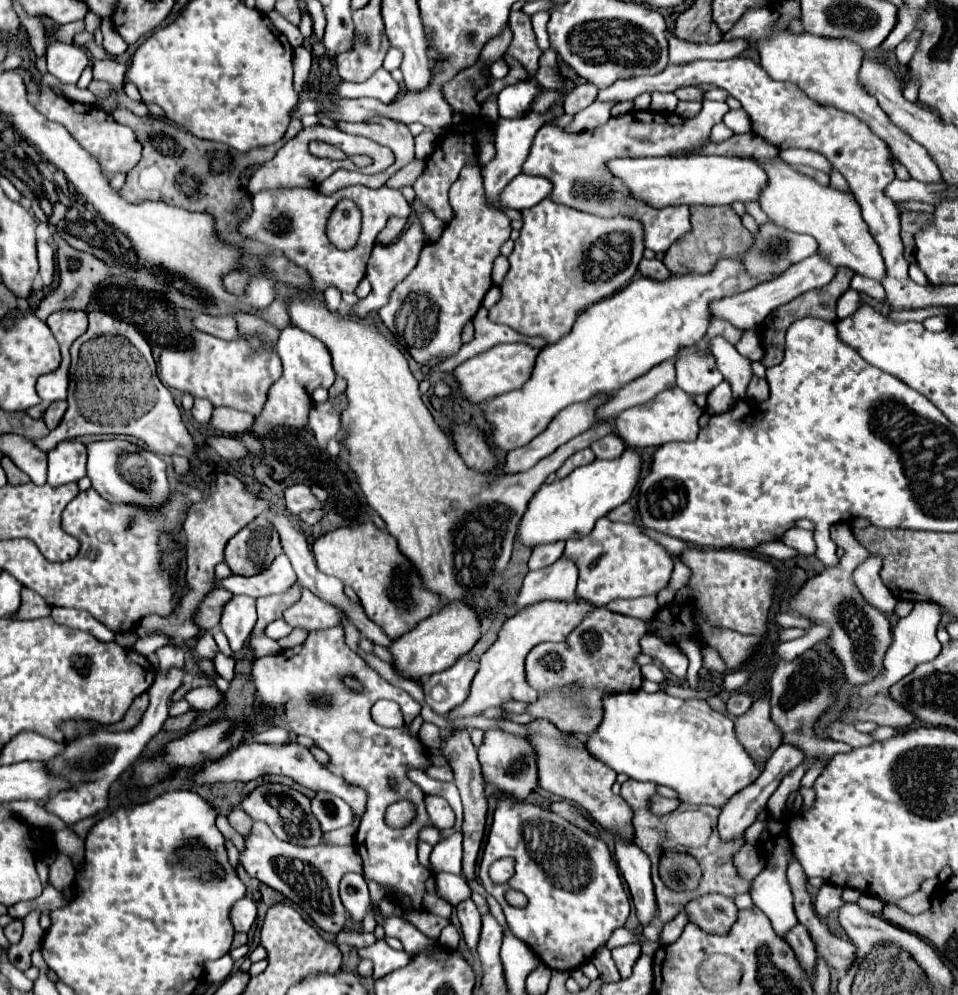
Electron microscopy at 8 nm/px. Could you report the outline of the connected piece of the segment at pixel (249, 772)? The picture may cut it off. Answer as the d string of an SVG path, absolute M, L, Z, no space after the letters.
M243 743L239 747L233 747L223 759L217 759L217 761L197 769L191 775L191 783L205 787L205 785L215 785L215 783L251 781L251 779L257 779L261 775L284 775L295 779L297 783L301 783L305 787L309 785L311 791L329 791L329 793L341 797L353 809L355 819L349 827L345 827L341 831L333 831L333 833L325 835L325 839L331 845L351 845L353 843L353 835L357 831L357 825L361 823L361 813L365 813L365 807L367 807L367 793L359 785L353 785L353 783L347 783L345 779L329 775L329 771L319 761L315 761L311 751L303 745L299 745L299 743L287 743L283 747L273 747L273 745L267 745L267 743Z

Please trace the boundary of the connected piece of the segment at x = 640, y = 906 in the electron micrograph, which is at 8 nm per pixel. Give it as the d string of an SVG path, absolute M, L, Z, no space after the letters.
M615 837L615 855L619 869L629 885L639 923L641 925L653 923L657 917L657 903L647 855L643 855L643 851L639 851L639 847L633 841L625 843L619 837Z

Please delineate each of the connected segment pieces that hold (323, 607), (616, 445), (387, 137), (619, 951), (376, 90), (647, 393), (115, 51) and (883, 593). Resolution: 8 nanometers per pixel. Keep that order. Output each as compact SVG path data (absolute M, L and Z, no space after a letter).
M303 589L301 599L283 613L283 619L291 627L303 627L307 631L335 627L341 623L341 617L343 615L337 611L337 607L325 603L307 589Z
M611 433L611 435L605 435L603 439L595 441L591 445L591 449L597 455L597 459L615 459L625 451L625 441L617 433Z
M375 117L369 119L367 123L337 123L339 129L353 133L353 135L363 135L367 139L373 139L379 145L389 147L395 153L395 163L383 171L381 175L369 175L369 177L353 177L355 185L365 185L371 189L383 187L383 183L401 167L411 163L415 159L415 141L407 125L399 121L391 121L385 117Z
M639 941L613 949L613 961L615 961L615 965L617 965L617 969L619 969L619 973L621 973L623 979L631 975L631 969L633 969L635 961L639 959L639 955L641 955Z
M383 67L379 71L375 71L375 75L371 75L367 81L363 83L347 83L343 81L337 89L335 89L337 95L343 95L343 97L375 97L383 103L391 103L397 93L399 93L399 83L391 77L389 71L385 71Z
M675 359L653 367L649 373L645 373L639 379L621 387L613 395L613 399L597 411L597 417L599 417L599 421L611 421L625 409L631 409L639 403L647 403L655 395L659 395L661 391L671 389L671 387L675 387Z
M103 19L101 23L103 35L103 48L112 56L118 56L126 52L128 45L121 36L114 30L111 19Z
M873 557L865 559L853 573L853 583L855 587L859 587L859 591L863 591L863 597L867 603L873 603L873 607L877 607L883 613L893 613L897 599L879 579L879 567L881 567L879 559L873 559Z

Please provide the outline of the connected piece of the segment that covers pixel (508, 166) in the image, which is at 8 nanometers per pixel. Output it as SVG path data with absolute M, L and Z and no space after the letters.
M559 99L559 101L557 101L549 111L545 111L545 113L529 113L529 115L525 115L523 119L503 119L503 117L501 117L501 119L495 123L495 149L497 149L497 155L495 155L495 159L493 159L491 163L487 163L487 165L481 167L481 175L483 175L483 181L485 181L485 197L487 197L487 205L489 205L489 207L507 213L509 219L521 219L521 212L515 211L515 209L499 207L499 203L497 203L499 193L503 191L503 183L509 183L515 175L521 173L521 167L523 167L523 163L525 163L527 155L529 155L529 149L531 149L531 143L533 143L533 139L535 139L535 133L537 133L543 125L559 119L563 113L565 113L565 111L563 111L563 101Z

